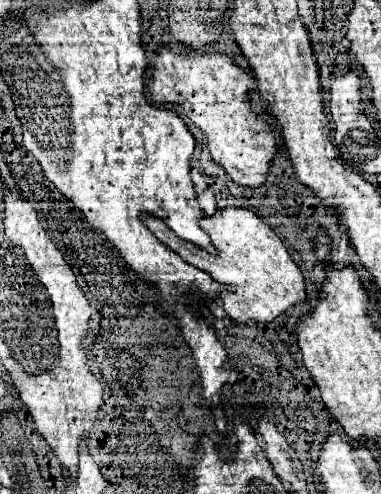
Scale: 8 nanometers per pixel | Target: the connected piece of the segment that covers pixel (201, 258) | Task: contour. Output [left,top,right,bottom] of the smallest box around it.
[174,209,306,325]

